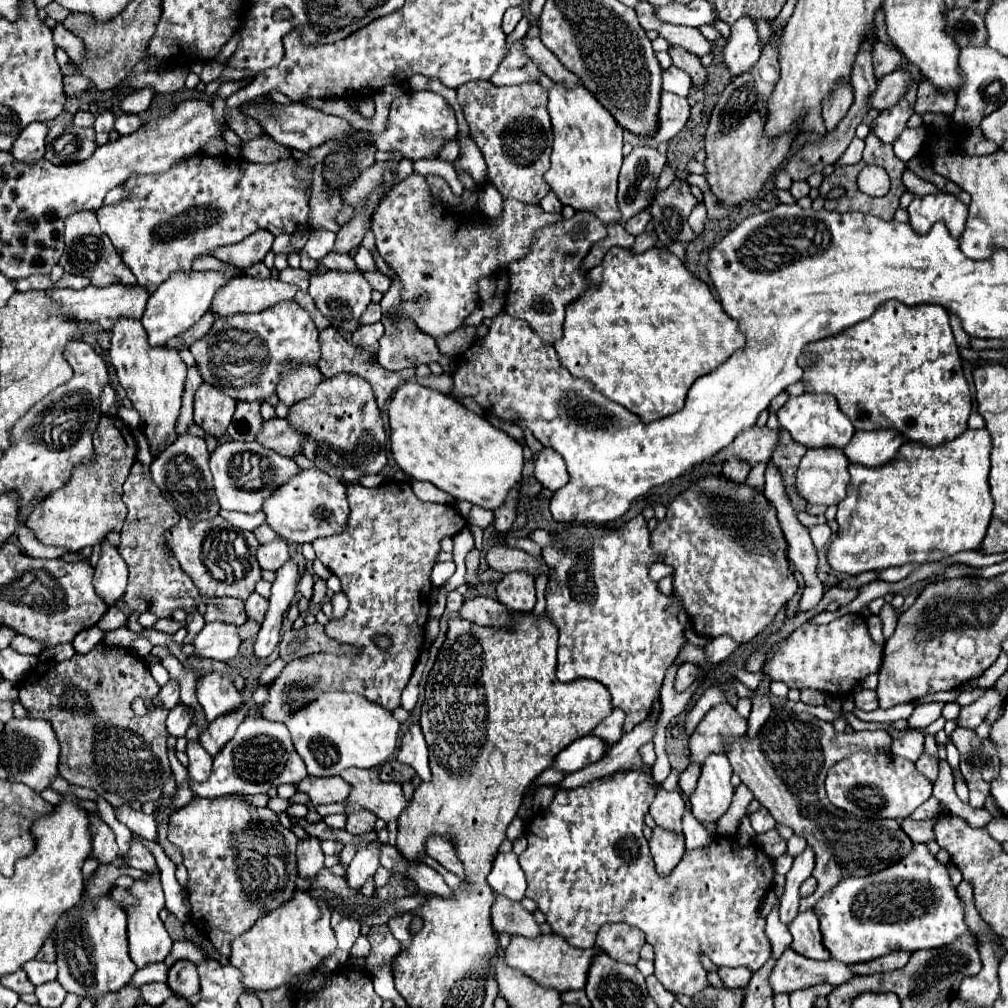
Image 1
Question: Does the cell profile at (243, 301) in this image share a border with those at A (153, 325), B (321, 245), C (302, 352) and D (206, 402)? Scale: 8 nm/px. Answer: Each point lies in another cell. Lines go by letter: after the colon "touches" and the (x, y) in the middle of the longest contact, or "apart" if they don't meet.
A: touches (217, 291)
B: apart
C: touches (254, 313)
D: apart

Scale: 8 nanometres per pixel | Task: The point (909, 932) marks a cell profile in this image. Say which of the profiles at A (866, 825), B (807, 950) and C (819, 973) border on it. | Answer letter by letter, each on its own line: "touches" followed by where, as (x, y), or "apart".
A: touches (863, 875)
B: touches (821, 933)
C: touches (840, 961)

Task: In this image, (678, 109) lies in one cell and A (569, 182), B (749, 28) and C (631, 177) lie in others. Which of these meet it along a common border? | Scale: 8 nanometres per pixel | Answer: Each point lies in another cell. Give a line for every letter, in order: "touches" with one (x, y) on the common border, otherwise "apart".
A: touches (622, 135)
B: apart
C: touches (647, 146)

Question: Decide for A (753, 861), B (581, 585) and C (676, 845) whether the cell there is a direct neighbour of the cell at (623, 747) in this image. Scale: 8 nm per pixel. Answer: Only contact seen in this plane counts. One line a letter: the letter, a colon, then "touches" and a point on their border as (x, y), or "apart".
A: touches (605, 776)
B: touches (637, 723)
C: apart

